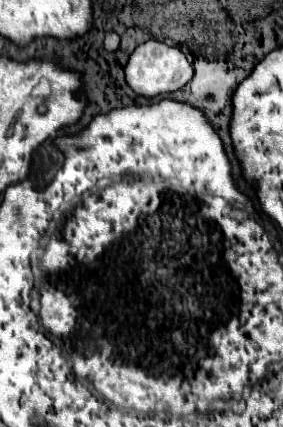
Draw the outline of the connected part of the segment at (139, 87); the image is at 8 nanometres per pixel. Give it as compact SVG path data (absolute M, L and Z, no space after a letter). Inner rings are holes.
M150 39L134 49L134 53L128 59L126 65L126 81L134 89L134 93L144 97L156 97L164 93L172 93L180 87L184 87L194 75L194 67L186 59L184 51L180 47L170 47L164 41Z

